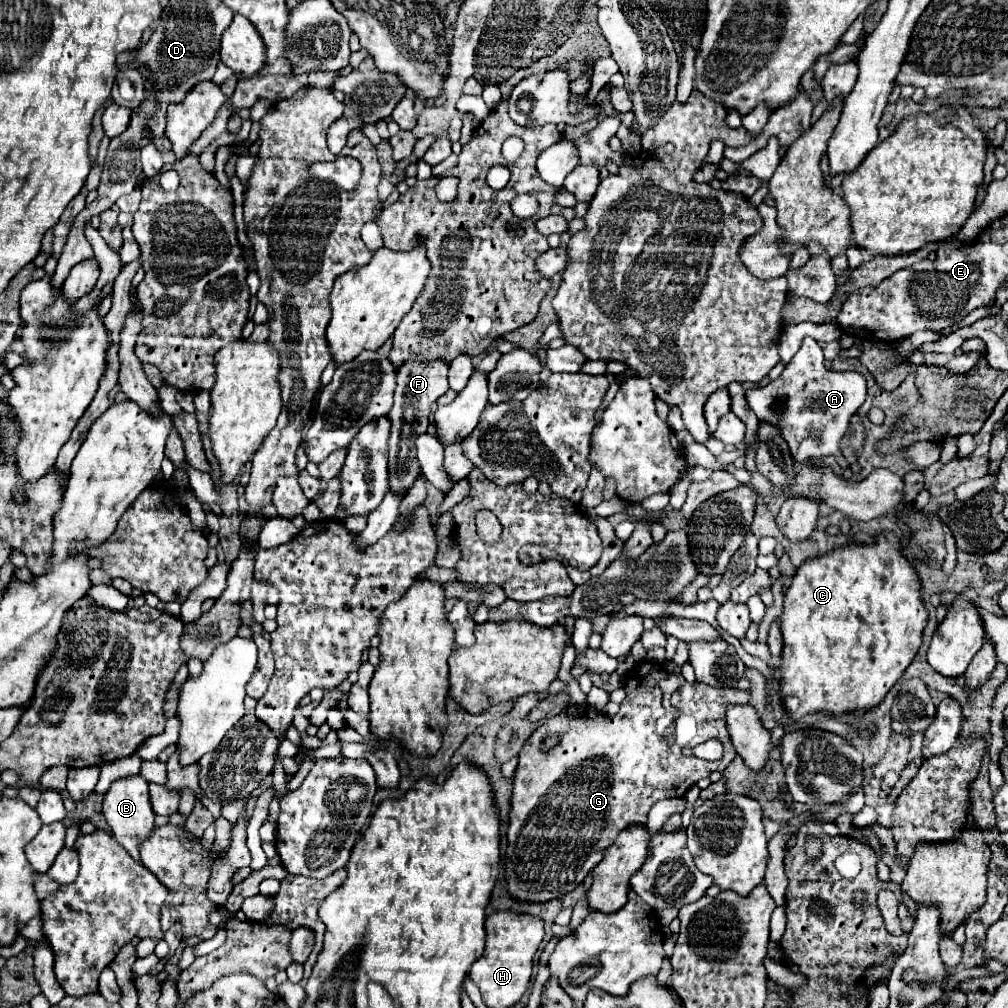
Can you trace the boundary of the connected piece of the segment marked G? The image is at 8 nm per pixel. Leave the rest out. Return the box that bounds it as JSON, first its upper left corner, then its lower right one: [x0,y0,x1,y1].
[505,660,749,902]

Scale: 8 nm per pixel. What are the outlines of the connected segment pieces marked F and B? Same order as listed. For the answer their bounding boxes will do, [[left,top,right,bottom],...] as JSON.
[[389,358,449,490],[103,776,155,862]]

